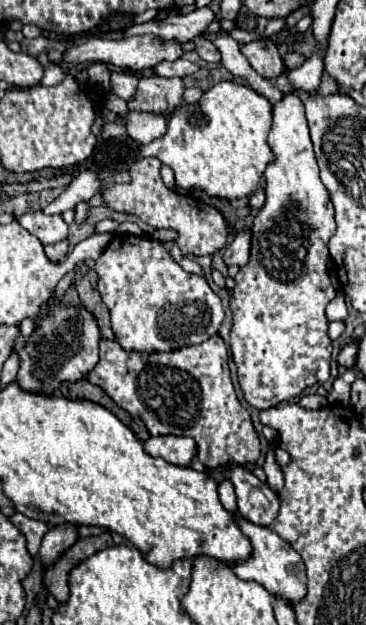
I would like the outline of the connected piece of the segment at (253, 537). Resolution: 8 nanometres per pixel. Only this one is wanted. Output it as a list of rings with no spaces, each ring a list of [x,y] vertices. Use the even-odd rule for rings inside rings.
[[[233,514],[233,516],[235,516],[239,530],[249,538],[253,546],[253,554],[245,562],[237,562],[237,566],[233,566],[231,570],[243,580],[255,580],[263,588],[267,588],[271,594],[277,594],[289,600],[291,604],[303,600],[307,590],[305,590],[305,564],[301,562],[301,556],[289,546],[289,542],[279,538],[271,528],[257,526],[239,514]]]

